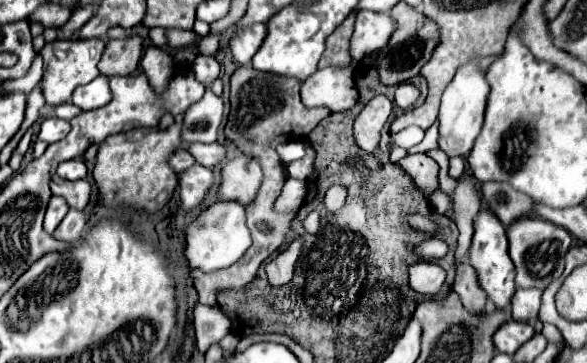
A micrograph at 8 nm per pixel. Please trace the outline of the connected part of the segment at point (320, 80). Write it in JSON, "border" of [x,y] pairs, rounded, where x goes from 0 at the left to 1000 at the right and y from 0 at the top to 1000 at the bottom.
{"border":[[[598,168],[598,179],[584,190],[557,185],[557,190],[537,196],[537,207],[523,212],[513,234],[516,284],[523,295],[554,289],[564,306],[598,300],[608,284],[601,190],[605,190],[605,168]]]}

